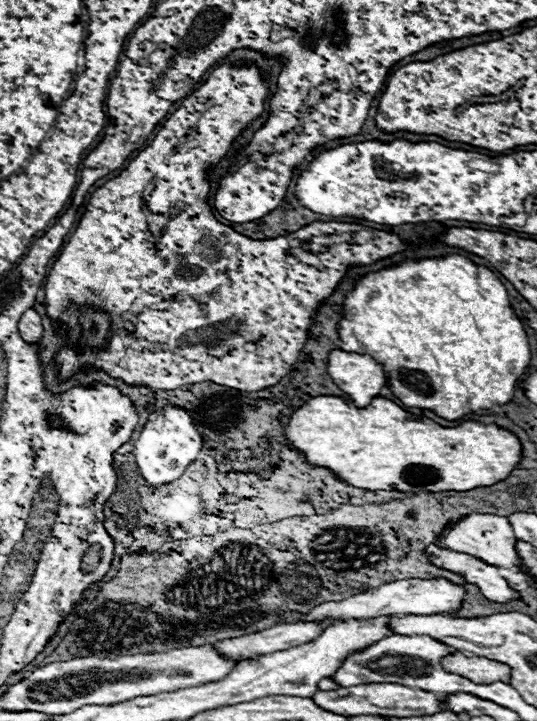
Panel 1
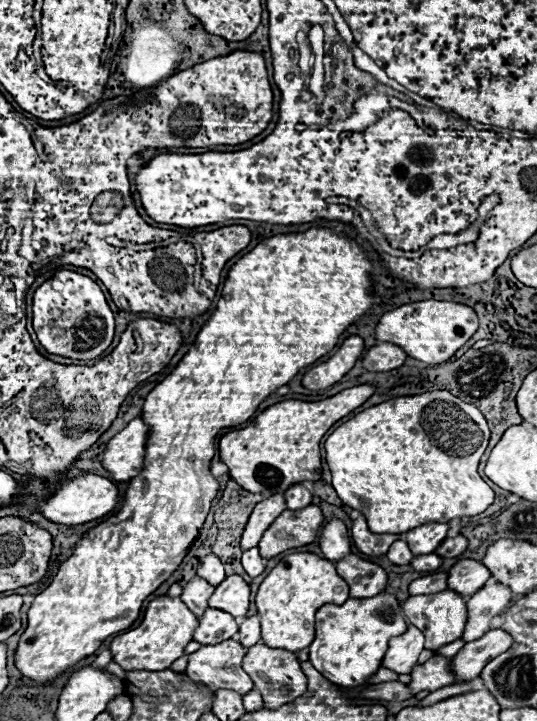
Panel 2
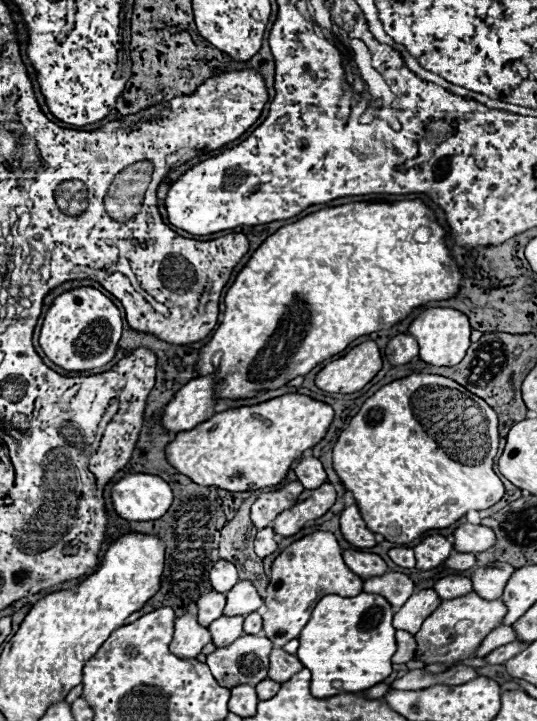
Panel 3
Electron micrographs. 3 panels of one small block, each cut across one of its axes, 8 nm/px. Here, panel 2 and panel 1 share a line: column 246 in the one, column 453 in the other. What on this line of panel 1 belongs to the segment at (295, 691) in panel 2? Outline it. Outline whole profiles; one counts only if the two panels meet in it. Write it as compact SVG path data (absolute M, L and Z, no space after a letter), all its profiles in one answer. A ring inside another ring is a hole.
M454 652L450 656L444 656L440 664L444 666L444 670L452 674L460 674L476 684L488 684L488 682L510 684L510 666L504 666L502 662L492 662L488 658L466 656L462 652Z

